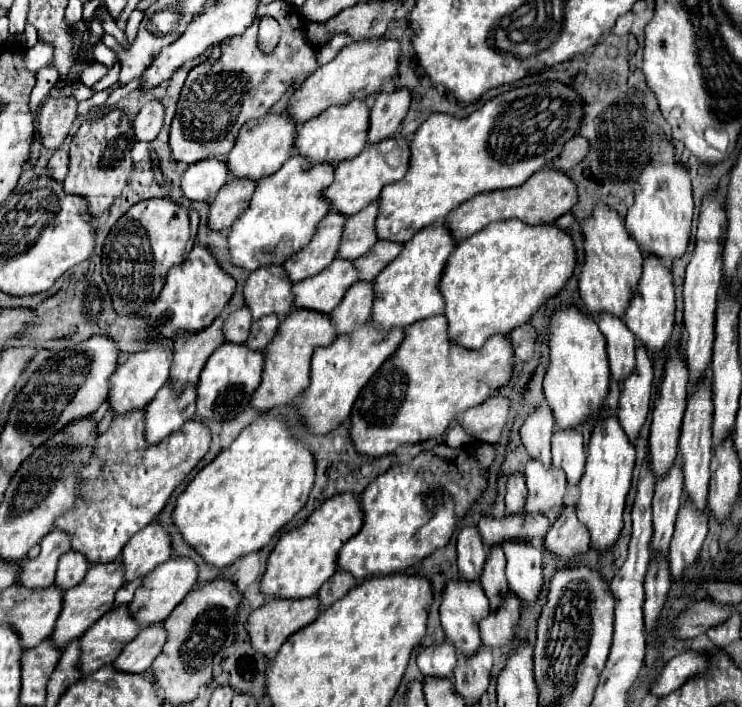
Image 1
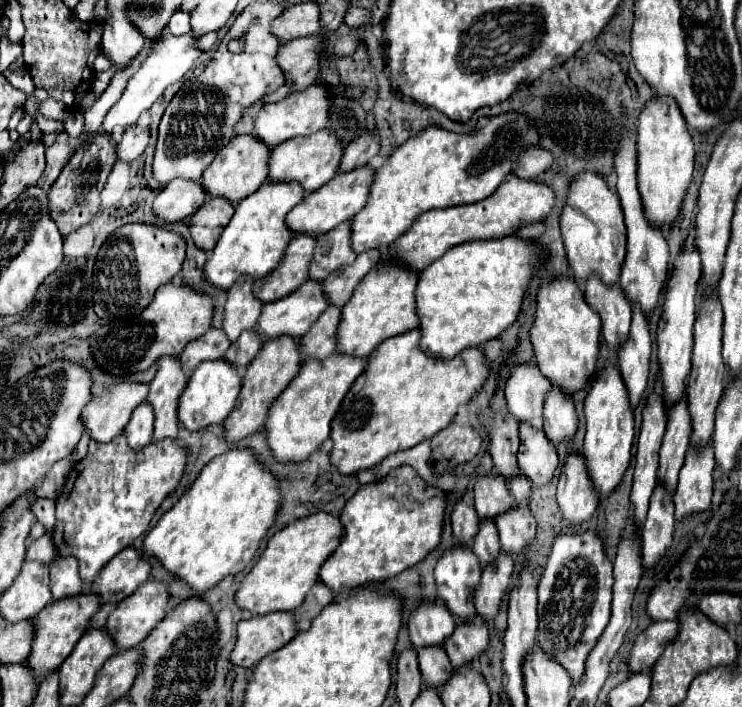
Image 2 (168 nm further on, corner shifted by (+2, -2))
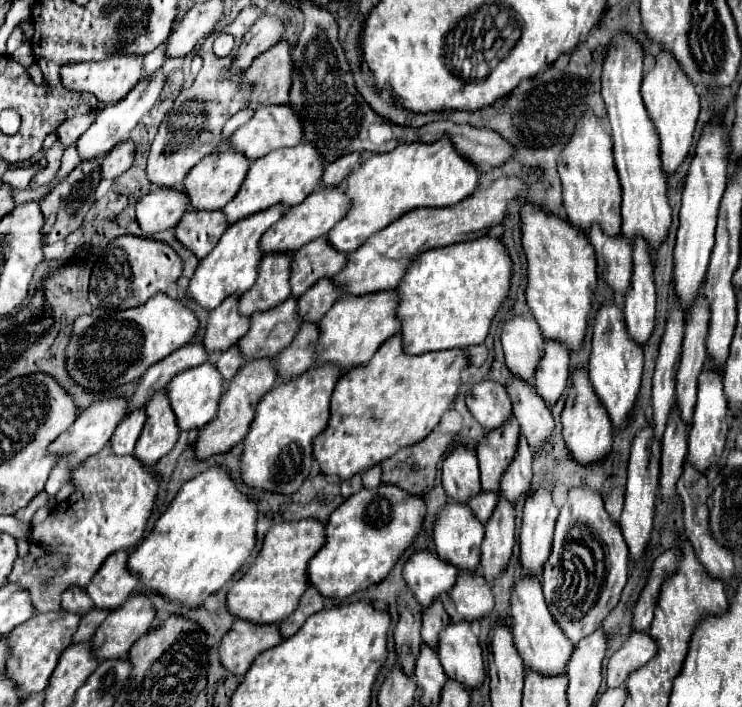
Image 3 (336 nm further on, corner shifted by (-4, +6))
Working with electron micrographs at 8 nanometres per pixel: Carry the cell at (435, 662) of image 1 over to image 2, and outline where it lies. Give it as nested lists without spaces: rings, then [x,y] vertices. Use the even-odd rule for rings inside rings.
[[[422,603],[410,617],[408,623],[410,641],[416,649],[422,647],[444,647],[446,639],[454,633],[456,621],[444,605],[438,603]]]

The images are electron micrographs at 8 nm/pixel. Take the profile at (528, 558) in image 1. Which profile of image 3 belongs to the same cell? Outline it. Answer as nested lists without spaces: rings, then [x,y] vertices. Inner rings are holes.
[[[520,435],[516,457],[502,473],[500,493],[502,497],[516,503],[520,497],[526,497],[526,493],[530,491],[532,487],[530,481],[532,481],[532,451],[530,451],[530,445],[526,443],[526,437]]]

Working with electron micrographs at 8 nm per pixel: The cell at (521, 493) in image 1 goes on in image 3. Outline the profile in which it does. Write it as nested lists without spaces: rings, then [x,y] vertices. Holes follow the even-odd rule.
[[[484,379],[476,383],[466,393],[466,405],[474,419],[484,429],[496,429],[512,417],[512,405],[506,387],[494,379]]]

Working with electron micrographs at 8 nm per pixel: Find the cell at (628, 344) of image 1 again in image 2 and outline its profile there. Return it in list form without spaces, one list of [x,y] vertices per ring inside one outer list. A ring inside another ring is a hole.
[[[586,281],[584,297],[588,305],[600,315],[602,319],[602,337],[606,345],[618,351],[624,341],[628,339],[632,307],[624,293],[618,289],[604,289],[600,281]]]

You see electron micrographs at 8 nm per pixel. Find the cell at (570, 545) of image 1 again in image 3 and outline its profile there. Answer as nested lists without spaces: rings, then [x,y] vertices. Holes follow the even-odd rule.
[[[576,367],[570,377],[570,389],[566,395],[566,407],[562,411],[564,425],[564,441],[572,451],[574,461],[580,465],[594,465],[602,461],[612,447],[612,423],[606,409],[600,405],[598,395],[588,379],[588,367]]]

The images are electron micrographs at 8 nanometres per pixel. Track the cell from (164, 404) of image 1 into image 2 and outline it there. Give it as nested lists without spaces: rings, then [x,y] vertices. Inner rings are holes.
[[[144,403],[140,405],[140,409],[136,409],[136,413],[132,413],[132,421],[128,423],[128,429],[124,429],[128,437],[128,445],[140,451],[148,443],[152,443],[152,425],[154,425],[152,405]]]

